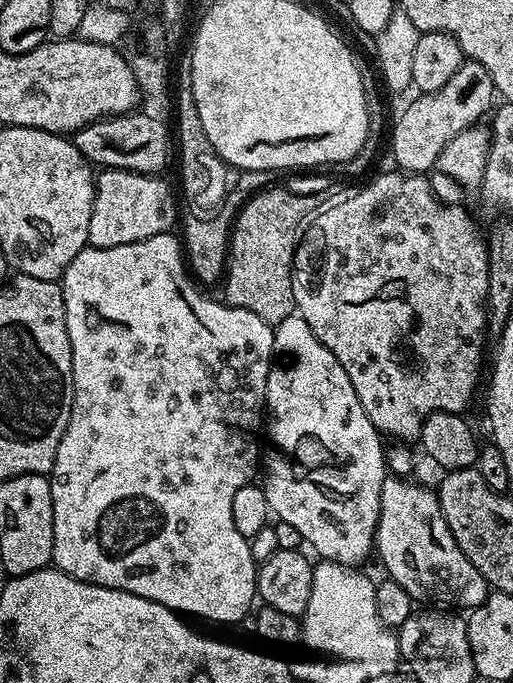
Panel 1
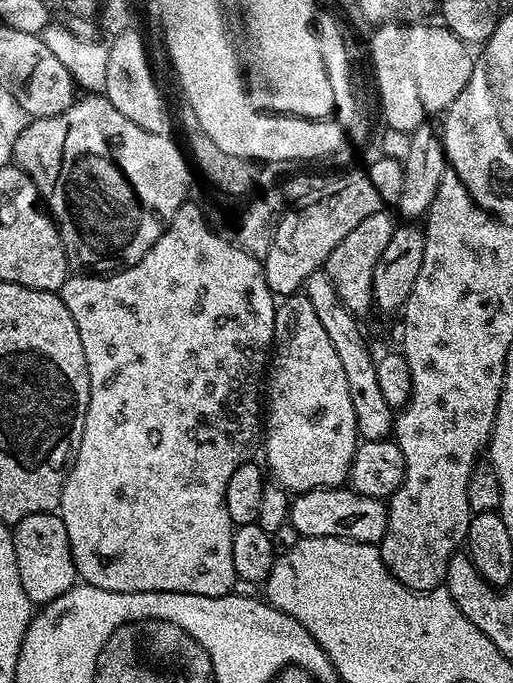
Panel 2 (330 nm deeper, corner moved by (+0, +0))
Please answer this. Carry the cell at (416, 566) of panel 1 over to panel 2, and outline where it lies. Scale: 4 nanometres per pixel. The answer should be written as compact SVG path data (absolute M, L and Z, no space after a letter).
M351 487L319 488L293 495L288 510L288 523L298 530L300 537L342 538L359 544L379 545L386 534L388 506L384 500L359 496Z

